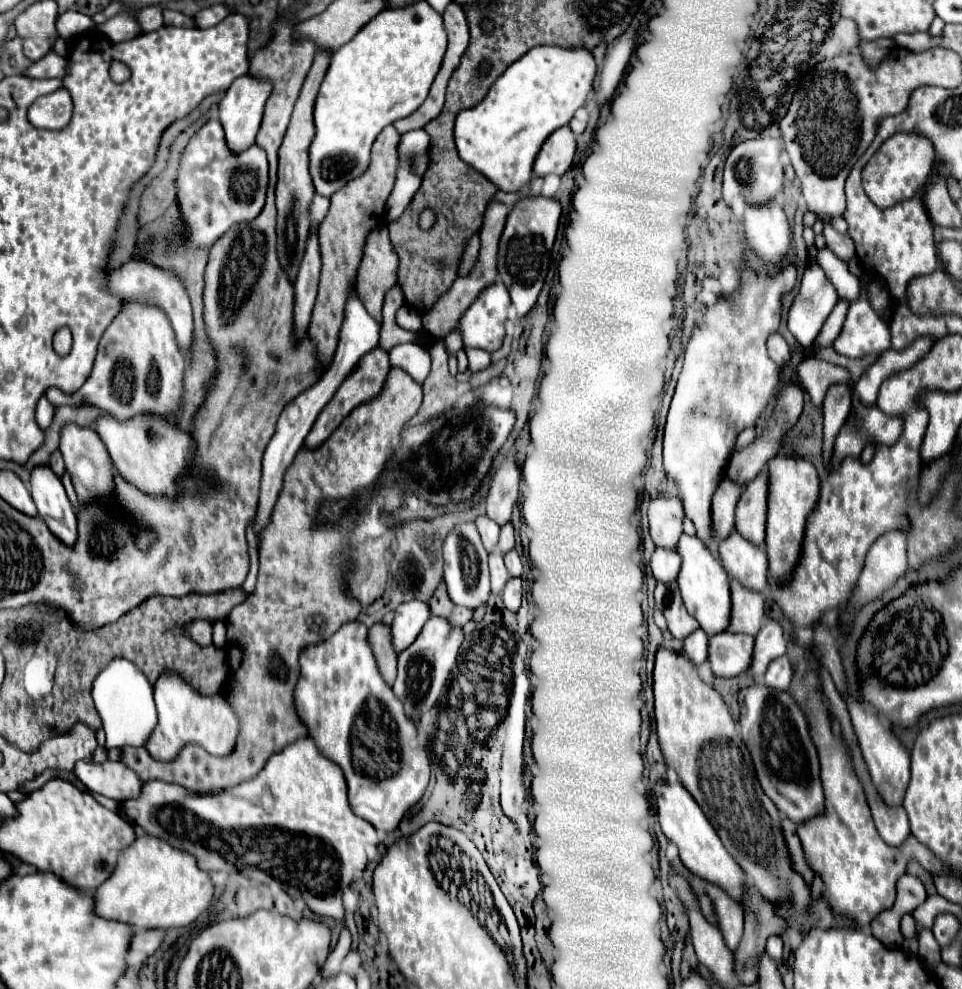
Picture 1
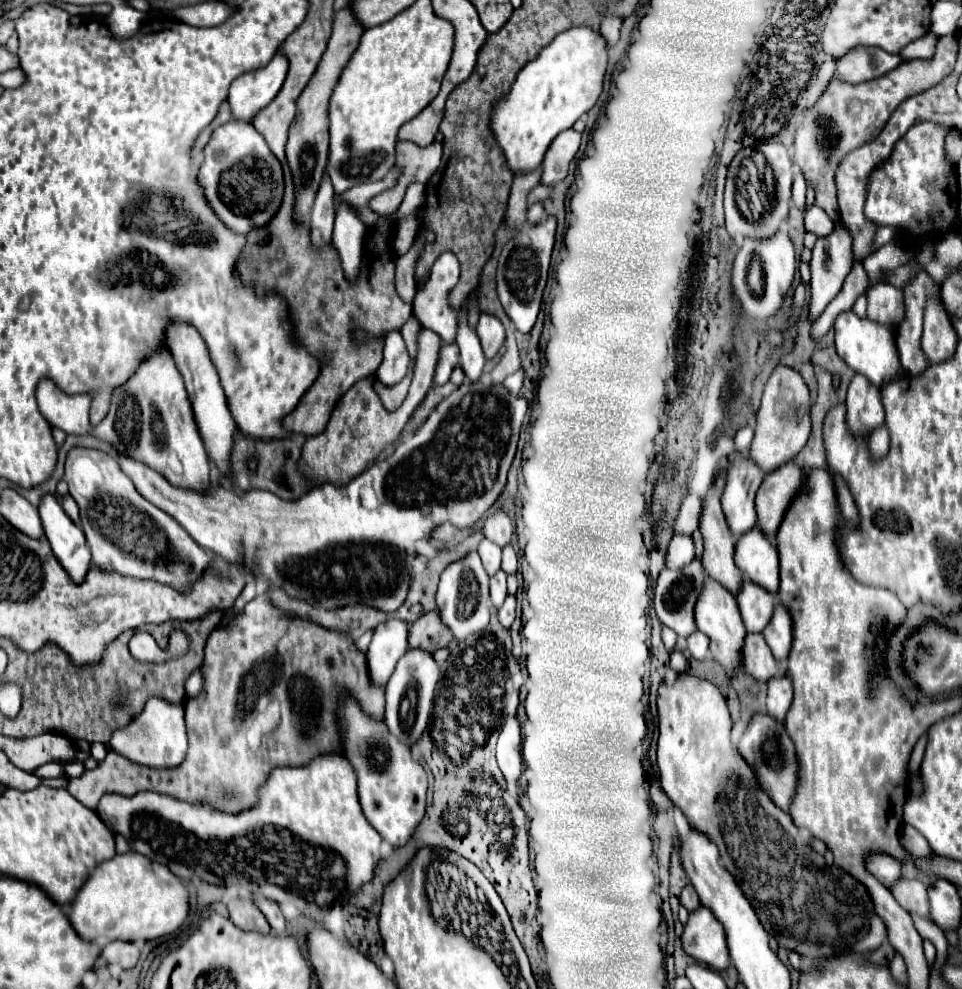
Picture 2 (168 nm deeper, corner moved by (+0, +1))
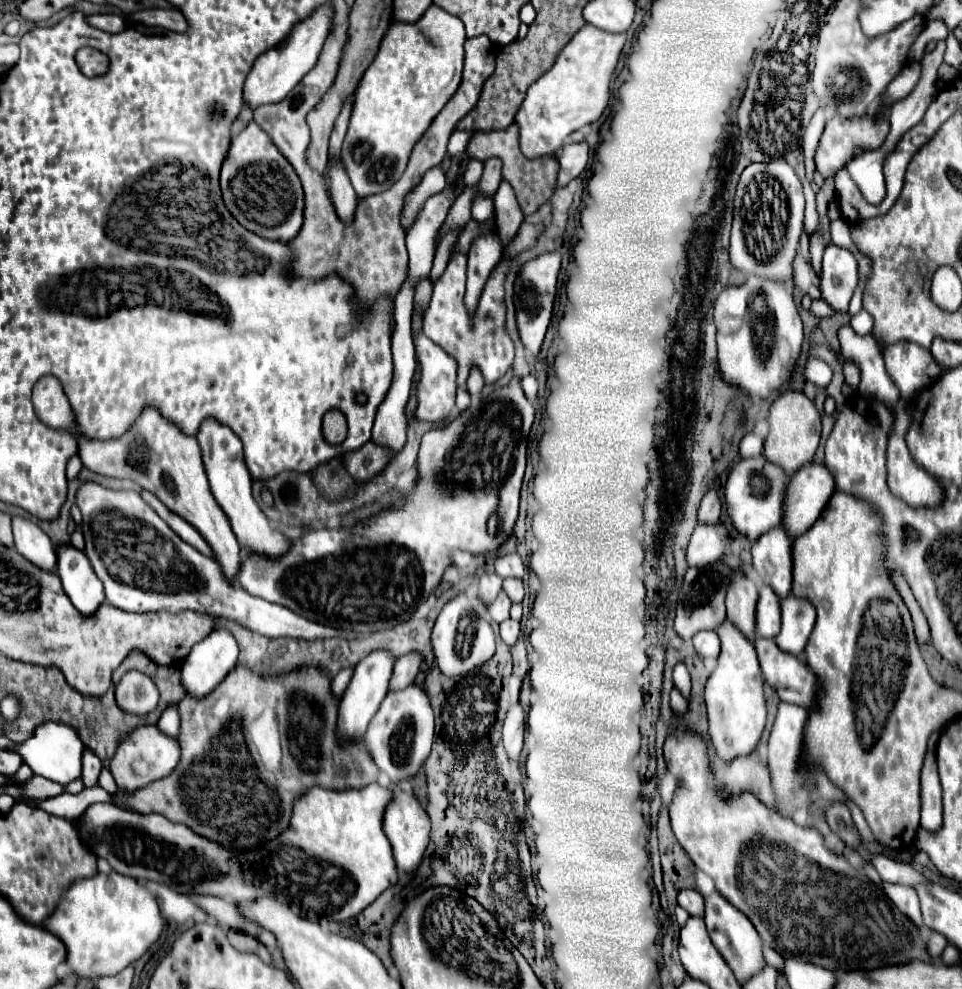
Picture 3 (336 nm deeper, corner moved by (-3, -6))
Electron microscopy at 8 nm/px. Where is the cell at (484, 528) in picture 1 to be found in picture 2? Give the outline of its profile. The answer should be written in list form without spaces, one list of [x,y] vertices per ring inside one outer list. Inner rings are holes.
[[[482,540],[480,546],[478,546],[478,554],[480,554],[480,560],[484,564],[484,570],[492,576],[496,574],[496,570],[500,570],[500,548],[496,544],[492,544],[490,540]]]

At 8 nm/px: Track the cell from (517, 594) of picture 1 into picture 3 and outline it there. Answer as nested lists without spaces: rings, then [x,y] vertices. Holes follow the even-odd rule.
[[[507,619],[507,621],[503,621],[499,627],[501,627],[501,637],[503,637],[503,641],[505,641],[507,645],[515,645],[515,641],[517,641],[517,637],[519,637],[519,621]]]

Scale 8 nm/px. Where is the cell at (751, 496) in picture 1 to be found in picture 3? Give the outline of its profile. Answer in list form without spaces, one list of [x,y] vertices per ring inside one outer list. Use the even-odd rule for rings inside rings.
[[[809,463],[809,465],[801,467],[789,479],[785,497],[783,497],[783,519],[781,519],[781,525],[785,527],[789,537],[799,537],[815,523],[815,519],[821,515],[821,511],[827,505],[833,491],[835,491],[835,483],[833,483],[831,473],[827,473],[825,465],[819,465],[819,463]]]

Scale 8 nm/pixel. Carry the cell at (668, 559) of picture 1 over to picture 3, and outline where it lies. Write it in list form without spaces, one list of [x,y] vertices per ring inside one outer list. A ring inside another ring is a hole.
[[[699,525],[687,545],[687,563],[689,567],[711,565],[725,553],[727,529],[723,525]]]

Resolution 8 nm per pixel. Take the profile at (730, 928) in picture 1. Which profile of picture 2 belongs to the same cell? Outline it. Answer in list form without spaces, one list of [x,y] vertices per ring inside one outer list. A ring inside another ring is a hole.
[[[706,908],[690,912],[690,918],[682,932],[682,948],[696,962],[716,972],[728,968],[728,946],[724,928]]]

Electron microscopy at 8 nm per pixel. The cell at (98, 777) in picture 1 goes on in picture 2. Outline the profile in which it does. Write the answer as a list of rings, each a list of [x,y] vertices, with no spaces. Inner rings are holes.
[[[58,762],[44,764],[44,766],[40,766],[38,770],[34,770],[32,774],[38,776],[38,778],[60,778],[60,776],[64,776],[64,772],[62,772],[62,764],[58,764]]]

